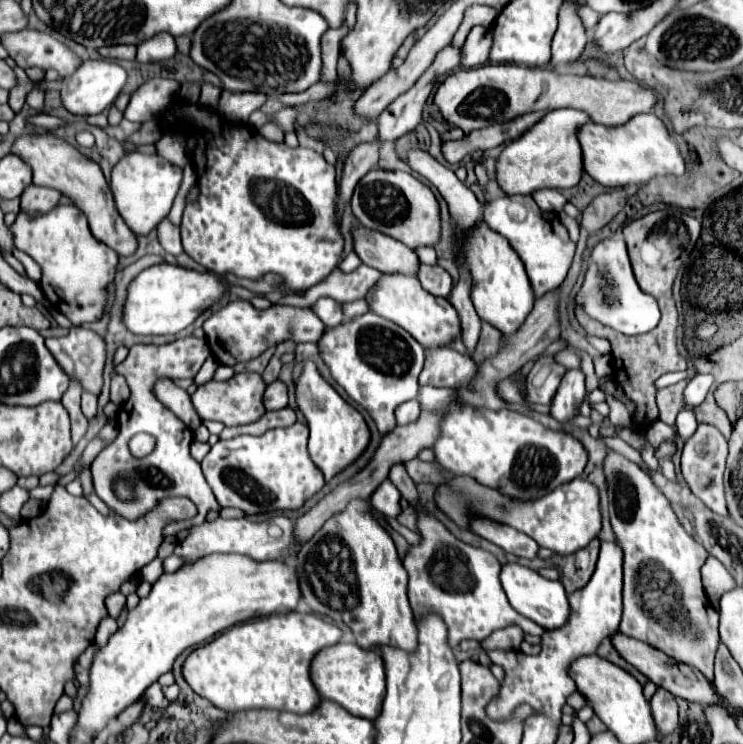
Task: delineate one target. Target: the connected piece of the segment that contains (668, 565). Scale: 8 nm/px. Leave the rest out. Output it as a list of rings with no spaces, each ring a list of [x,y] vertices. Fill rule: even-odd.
[[[614,449],[606,451],[604,479],[608,485],[608,511],[610,511],[612,531],[616,535],[616,543],[620,545],[620,549],[624,553],[624,615],[622,615],[622,623],[620,623],[620,633],[648,643],[654,649],[660,649],[666,655],[674,657],[676,661],[696,667],[712,681],[714,679],[714,675],[712,675],[714,673],[712,671],[714,655],[716,655],[720,637],[718,637],[718,613],[710,605],[710,601],[704,593],[702,581],[700,581],[700,567],[704,565],[708,551],[692,535],[686,533],[686,529],[680,525],[680,519],[676,519],[672,505],[668,505],[668,499],[656,489],[652,479],[636,463],[628,461],[624,455],[620,455]],[[662,569],[666,569],[670,573],[672,583],[678,587],[678,591],[680,591],[678,599],[664,601],[664,581],[662,579],[668,579],[668,577],[662,577]]]

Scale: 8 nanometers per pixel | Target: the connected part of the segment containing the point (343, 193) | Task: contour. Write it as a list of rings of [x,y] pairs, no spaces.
[[[364,143],[358,145],[342,165],[342,175],[340,175],[340,189],[338,189],[338,215],[342,215],[344,203],[350,201],[354,187],[358,181],[376,165],[378,159],[378,147]]]

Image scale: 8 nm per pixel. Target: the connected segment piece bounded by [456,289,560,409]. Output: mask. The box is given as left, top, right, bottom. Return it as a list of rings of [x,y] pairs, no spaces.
[[[560,289],[546,293],[544,297],[540,297],[534,305],[534,311],[528,315],[526,325],[518,329],[518,335],[510,335],[510,337],[502,337],[506,341],[506,347],[498,351],[498,355],[490,361],[486,361],[480,369],[478,369],[478,381],[474,383],[476,389],[470,391],[456,391],[466,403],[476,405],[476,407],[490,407],[490,409],[504,409],[510,407],[508,403],[504,403],[496,393],[494,393],[494,385],[498,381],[502,381],[506,375],[514,373],[516,369],[520,369],[522,365],[526,365],[528,361],[540,357],[546,347],[550,343],[554,343],[556,339],[560,339],[560,313],[558,313],[558,303],[560,303]]]

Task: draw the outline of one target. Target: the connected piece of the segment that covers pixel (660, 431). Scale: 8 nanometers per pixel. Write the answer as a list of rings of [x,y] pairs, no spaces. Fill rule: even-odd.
[[[656,421],[656,423],[652,423],[652,425],[648,427],[646,437],[648,437],[648,441],[650,441],[650,445],[652,445],[654,449],[660,449],[662,441],[672,441],[672,439],[676,437],[676,431],[674,431],[674,427],[664,425],[662,421]]]

